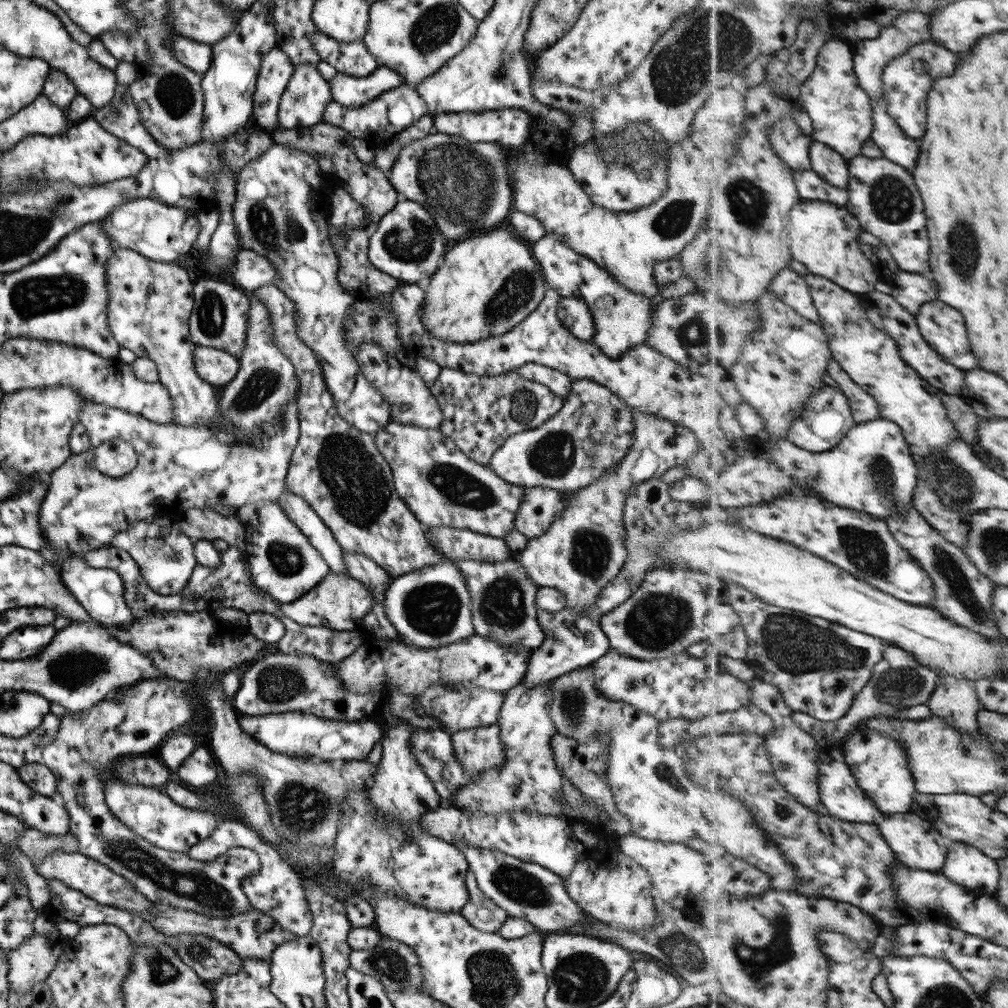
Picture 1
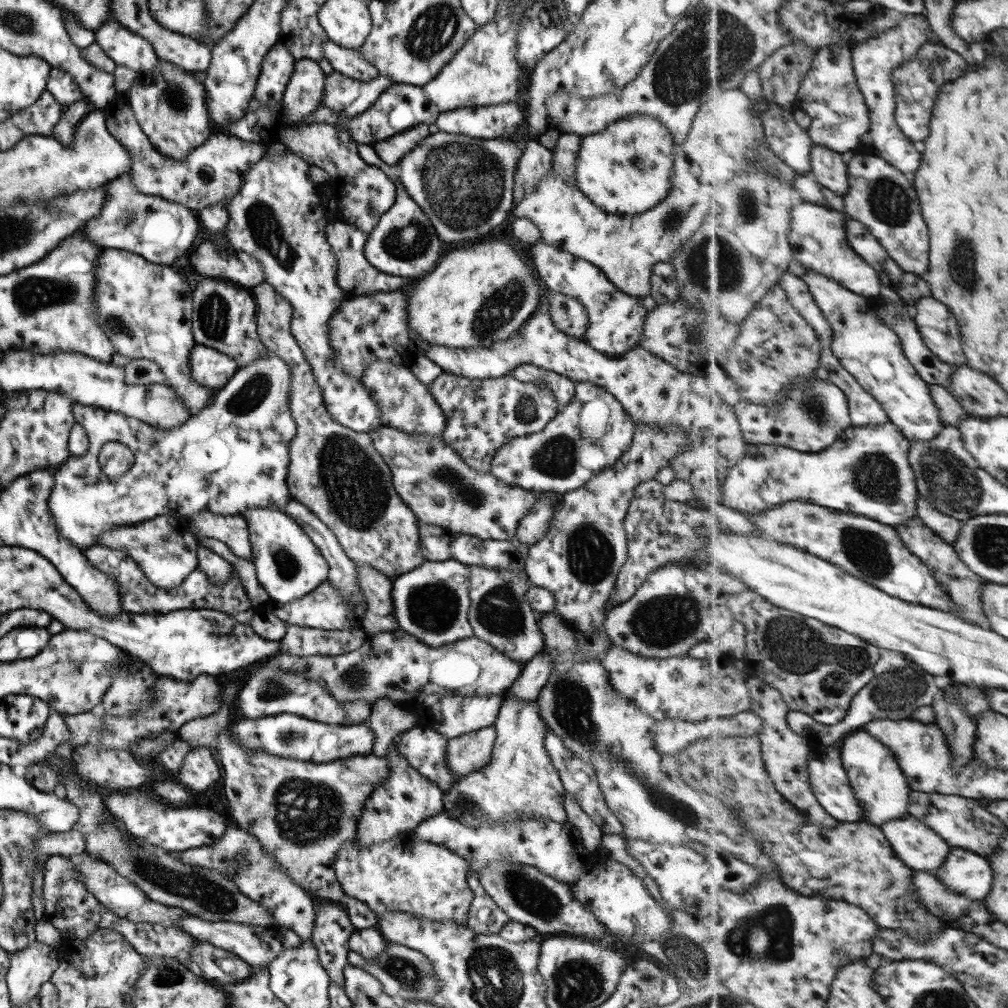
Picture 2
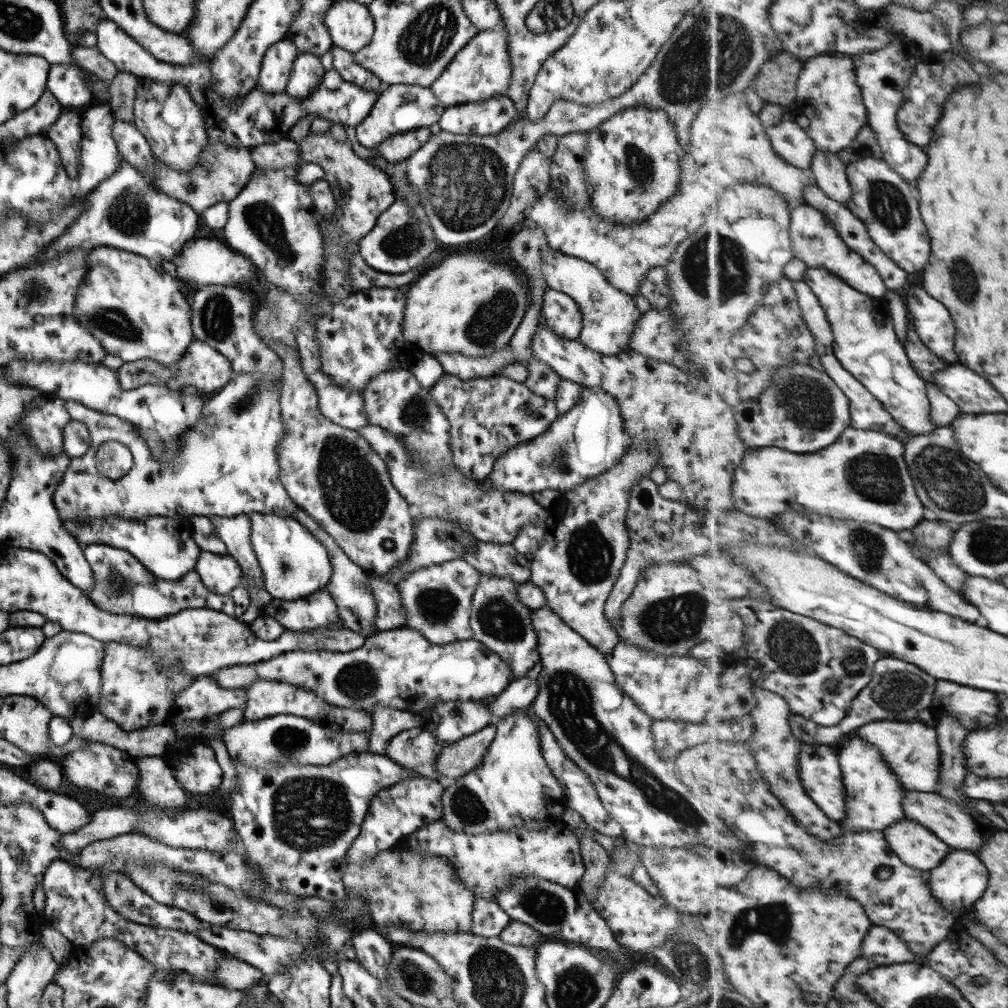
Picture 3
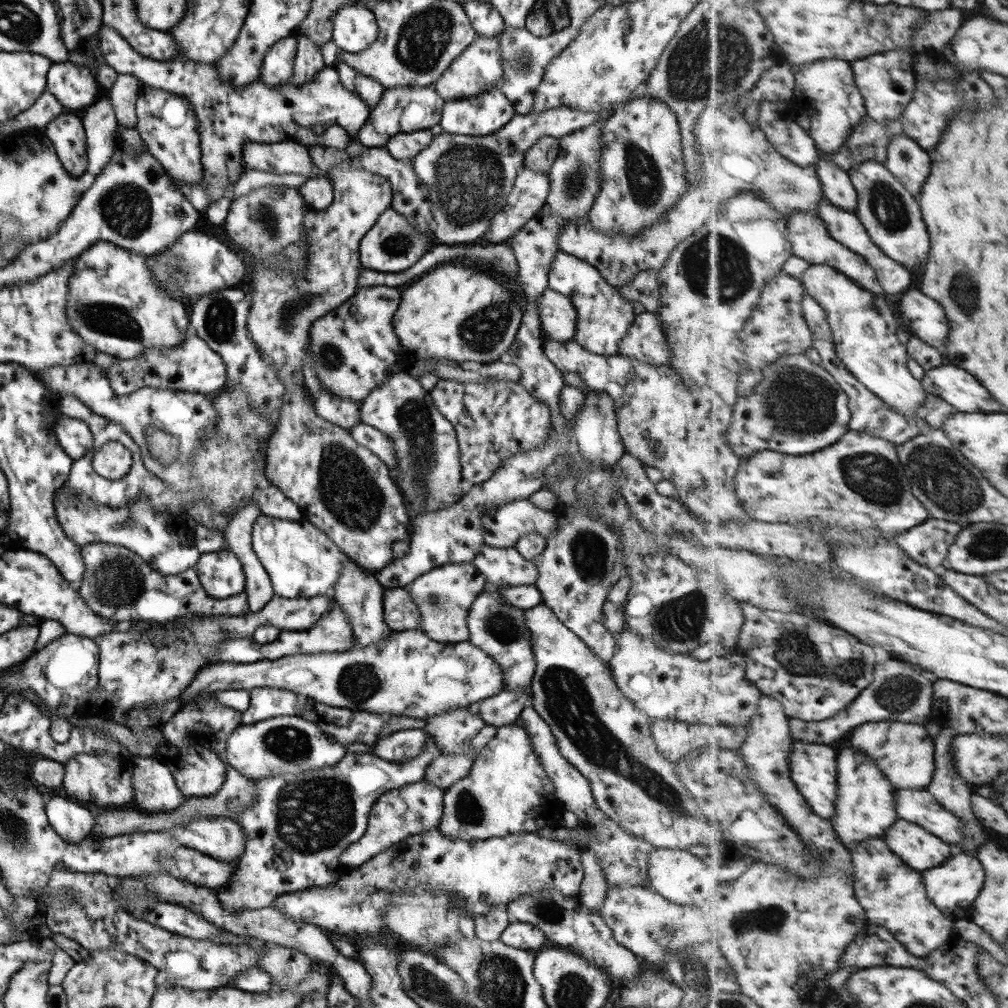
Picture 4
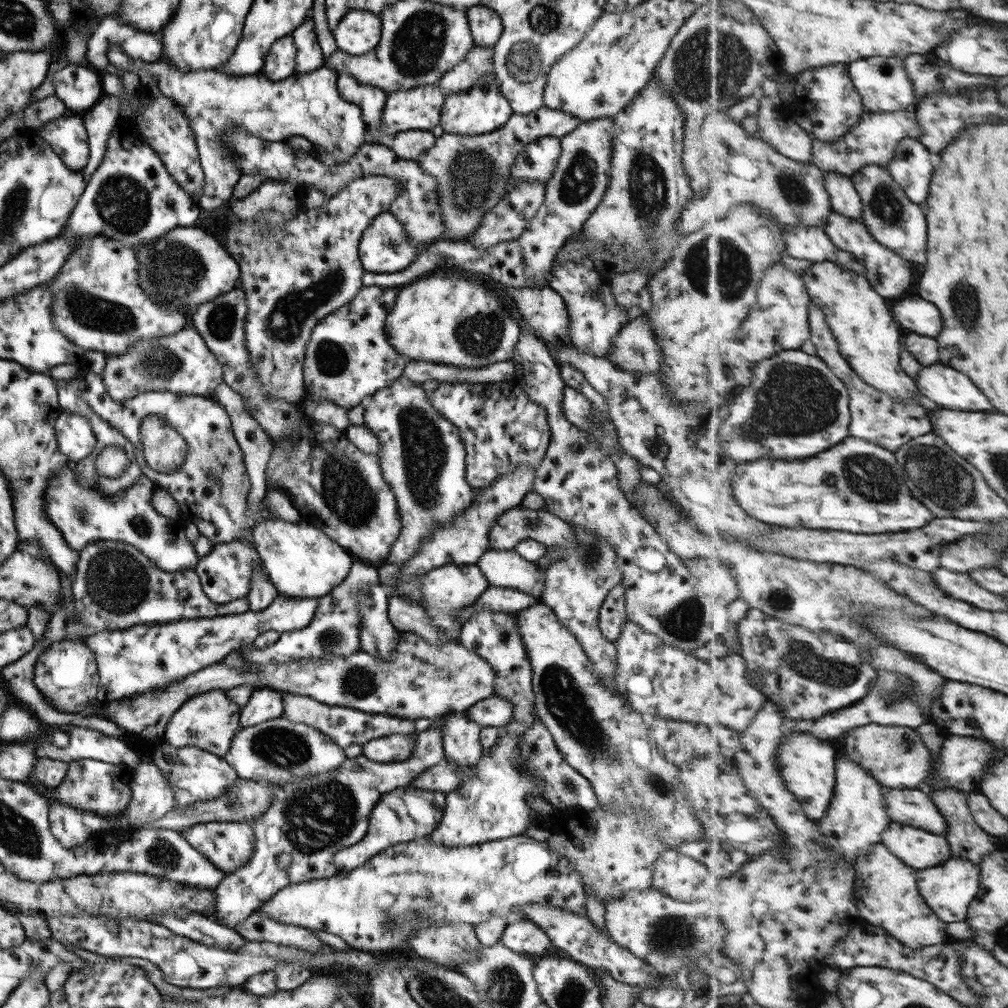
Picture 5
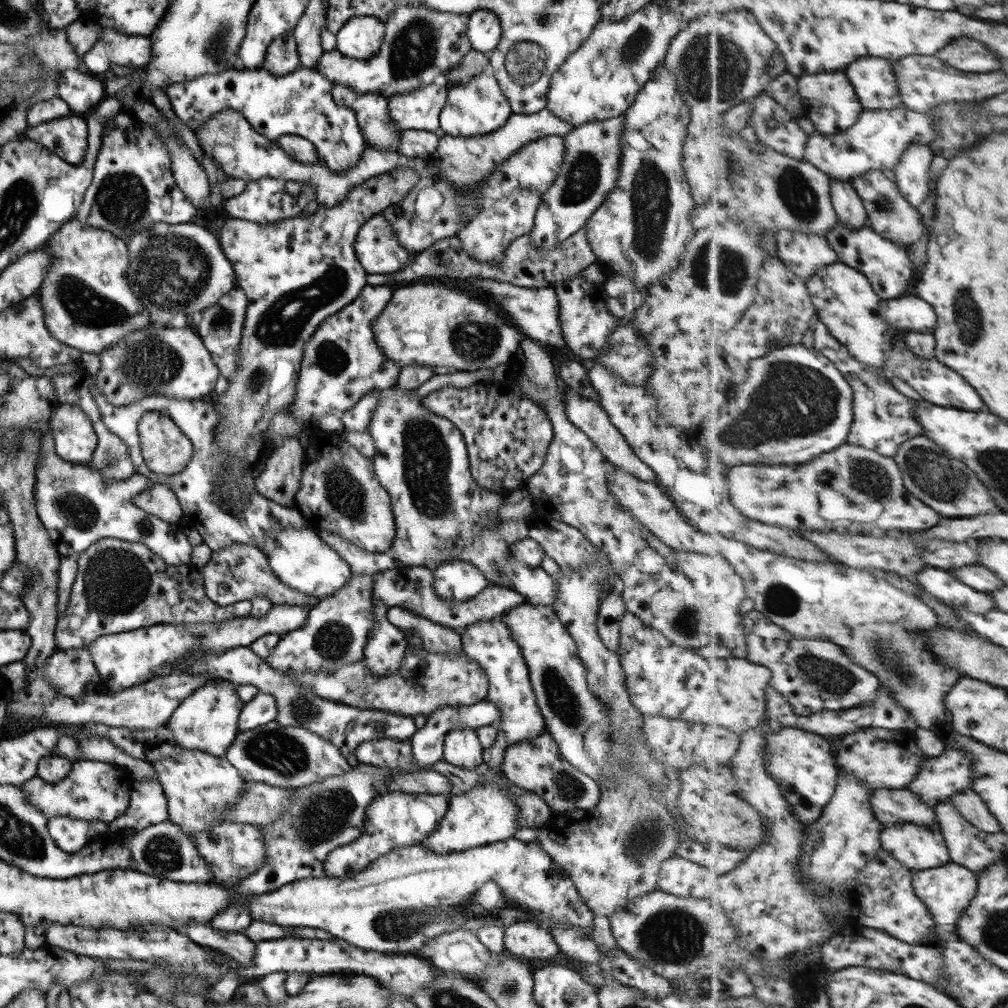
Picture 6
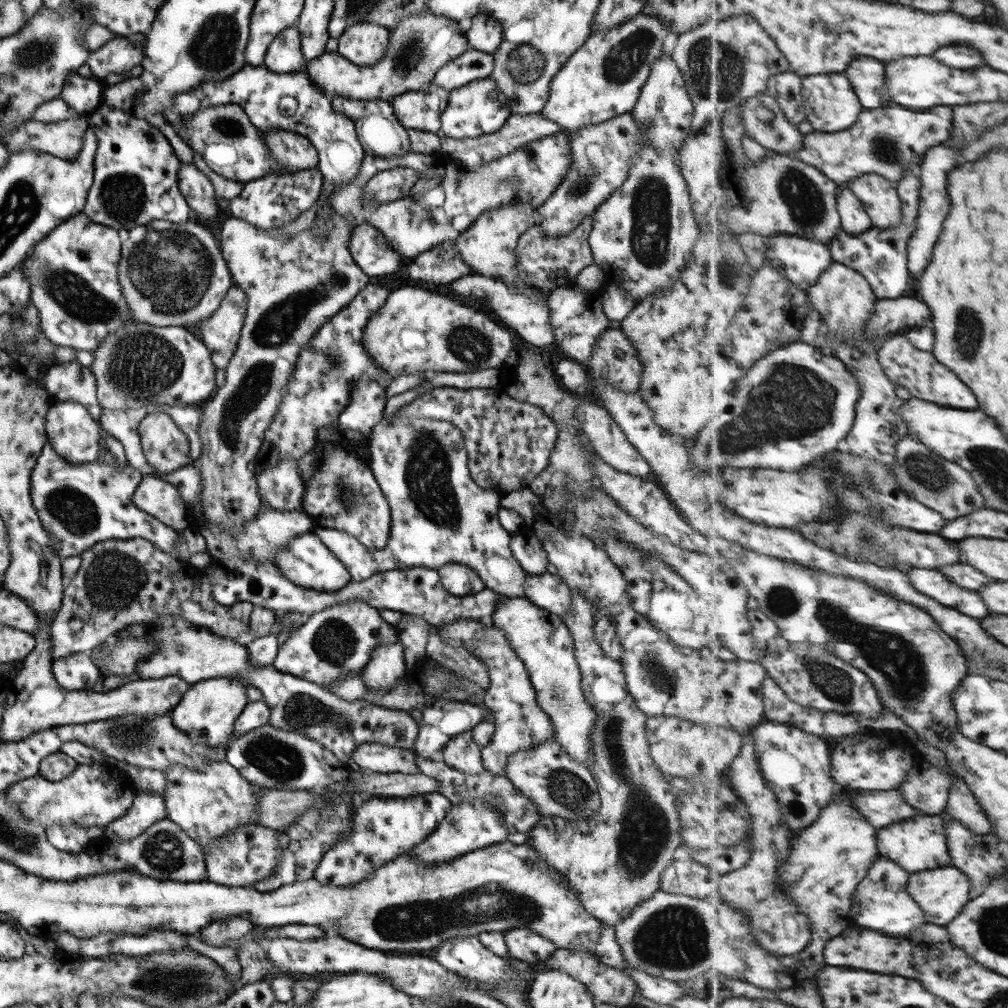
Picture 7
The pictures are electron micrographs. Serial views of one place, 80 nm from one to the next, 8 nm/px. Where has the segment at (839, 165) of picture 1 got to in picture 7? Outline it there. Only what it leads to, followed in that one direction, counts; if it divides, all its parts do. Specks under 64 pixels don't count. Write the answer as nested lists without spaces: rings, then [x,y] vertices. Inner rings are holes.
[[[846,185],[839,191],[838,210],[842,218],[842,229],[849,234],[857,235],[874,230],[874,222],[864,203]]]

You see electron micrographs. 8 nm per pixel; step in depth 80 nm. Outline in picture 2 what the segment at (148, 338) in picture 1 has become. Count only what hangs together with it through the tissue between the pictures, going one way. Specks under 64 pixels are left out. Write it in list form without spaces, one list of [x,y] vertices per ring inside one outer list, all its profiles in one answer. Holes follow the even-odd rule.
[[[105,249],[97,257],[95,275],[92,304],[96,306],[96,323],[113,345],[114,354],[127,356],[130,360],[147,359],[154,362],[165,375],[165,385],[173,389],[173,394],[179,398],[179,402],[183,402],[187,414],[194,417],[199,409],[209,404],[213,394],[211,389],[197,385],[190,377],[188,356],[196,343],[191,332],[192,290],[181,278],[178,268],[173,265],[153,264],[127,250]]]

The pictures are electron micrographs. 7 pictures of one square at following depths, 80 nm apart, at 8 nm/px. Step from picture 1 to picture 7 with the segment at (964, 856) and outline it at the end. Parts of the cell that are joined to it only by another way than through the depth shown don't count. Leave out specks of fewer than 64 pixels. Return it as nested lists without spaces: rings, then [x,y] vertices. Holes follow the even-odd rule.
[[[956,867],[912,873],[909,878],[909,894],[921,905],[925,920],[939,926],[947,926],[954,921],[974,897],[969,875]]]

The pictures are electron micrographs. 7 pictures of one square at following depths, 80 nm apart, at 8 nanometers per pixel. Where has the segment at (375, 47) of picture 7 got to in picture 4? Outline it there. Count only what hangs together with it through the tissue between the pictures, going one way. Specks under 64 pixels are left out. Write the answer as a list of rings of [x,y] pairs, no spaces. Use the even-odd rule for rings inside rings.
[[[359,4],[345,5],[333,15],[330,40],[337,50],[357,54],[375,42],[377,31],[372,11]]]

